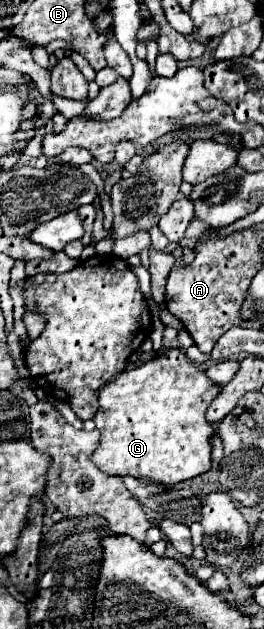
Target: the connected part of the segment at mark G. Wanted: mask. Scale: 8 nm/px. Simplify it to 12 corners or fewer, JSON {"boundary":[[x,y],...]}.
{"boundary":[[178,347],[100,389],[108,475],[212,467],[220,387]]}

